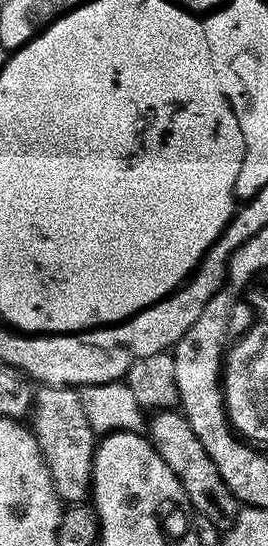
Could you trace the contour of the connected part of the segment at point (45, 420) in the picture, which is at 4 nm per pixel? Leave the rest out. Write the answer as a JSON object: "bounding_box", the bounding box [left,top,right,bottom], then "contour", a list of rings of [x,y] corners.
{"bounding_box":[33,386,97,506],"contour":[[[51,386],[40,388],[35,395],[34,419],[33,434],[47,468],[51,470],[51,482],[55,485],[55,493],[64,506],[82,506],[83,500],[86,497],[88,500],[93,493],[97,448],[97,434],[93,427],[89,427],[82,396],[73,389],[54,389]]]}

